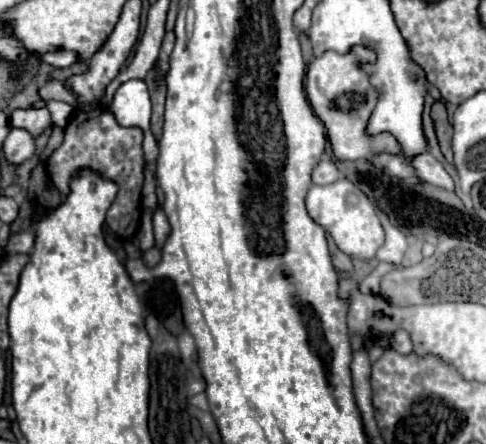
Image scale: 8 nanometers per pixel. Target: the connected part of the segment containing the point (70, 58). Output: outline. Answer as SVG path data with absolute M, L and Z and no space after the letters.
M58 50L58 52L48 52L48 54L44 54L42 60L48 62L48 64L52 64L52 66L56 66L56 68L68 68L68 66L72 66L74 62L78 62L80 56L78 56L78 52Z

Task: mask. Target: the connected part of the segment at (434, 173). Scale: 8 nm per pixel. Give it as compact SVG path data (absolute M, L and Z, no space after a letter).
M430 152L416 156L412 160L412 164L414 164L414 168L416 168L416 172L418 172L418 176L422 180L426 180L428 184L434 184L438 188L454 192L454 180L452 180L452 176L444 170L444 166Z

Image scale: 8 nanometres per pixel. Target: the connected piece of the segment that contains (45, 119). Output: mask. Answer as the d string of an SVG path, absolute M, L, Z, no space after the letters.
M24 108L24 110L12 112L10 126L12 128L26 128L34 138L38 138L42 132L46 132L52 126L52 122L50 122L50 114L46 108L40 108L40 110Z

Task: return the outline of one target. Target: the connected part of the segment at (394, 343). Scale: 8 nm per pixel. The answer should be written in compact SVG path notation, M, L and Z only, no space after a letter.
M398 330L398 332L390 338L390 346L392 346L398 354L410 354L410 352L412 352L410 336L408 336L404 330Z

